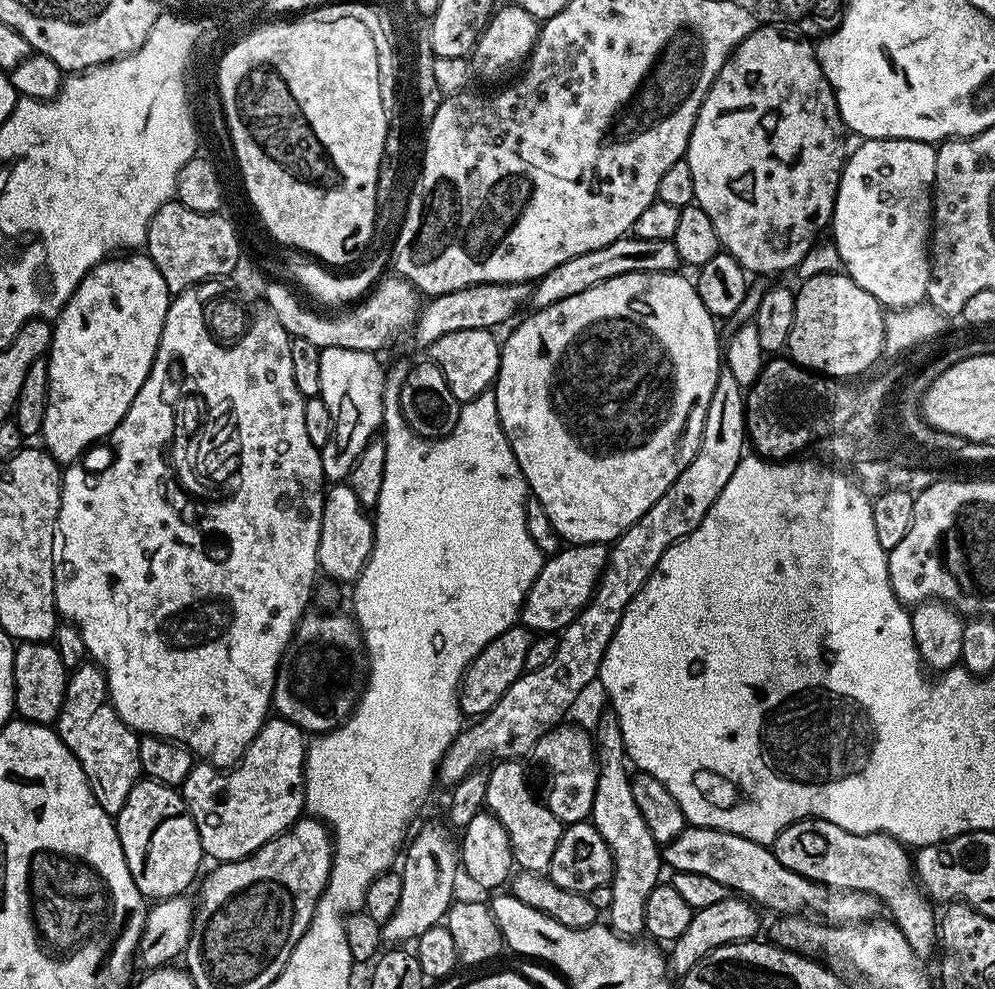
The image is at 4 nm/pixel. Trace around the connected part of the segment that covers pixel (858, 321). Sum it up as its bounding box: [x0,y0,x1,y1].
[787,272,885,378]

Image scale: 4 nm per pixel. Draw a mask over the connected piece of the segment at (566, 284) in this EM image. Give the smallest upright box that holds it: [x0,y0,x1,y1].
[530,234,680,309]

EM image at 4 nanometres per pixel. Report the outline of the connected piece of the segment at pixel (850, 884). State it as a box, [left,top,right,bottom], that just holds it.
[774,818,938,958]

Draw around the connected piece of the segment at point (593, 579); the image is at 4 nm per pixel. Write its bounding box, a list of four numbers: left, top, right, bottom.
[519,544,608,634]

